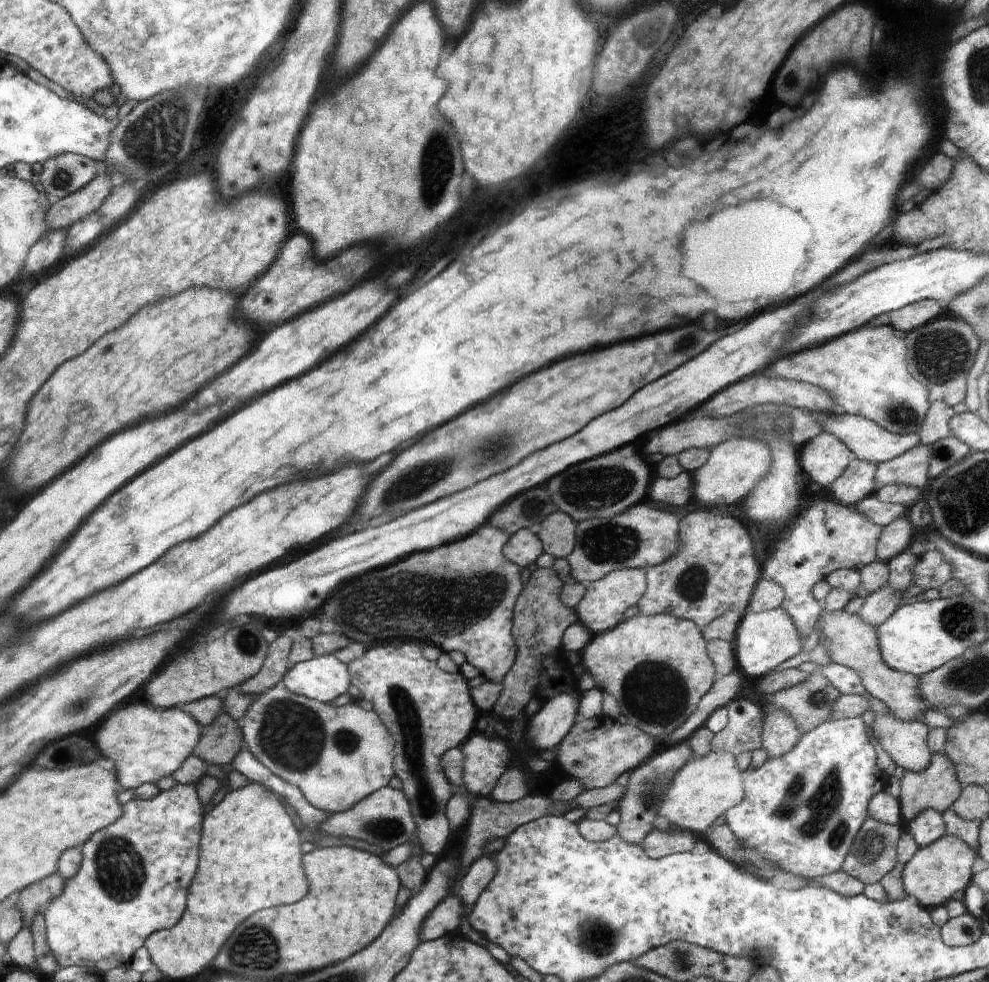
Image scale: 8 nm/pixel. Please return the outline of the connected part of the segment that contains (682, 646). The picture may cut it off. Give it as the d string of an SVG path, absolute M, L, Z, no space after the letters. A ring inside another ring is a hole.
M639 613L622 621L612 630L594 636L580 652L581 665L590 672L598 690L608 692L616 698L627 723L643 730L648 736L661 739L684 724L714 685L715 664L708 658L704 646L706 642L695 622L676 618L672 614L652 616Z

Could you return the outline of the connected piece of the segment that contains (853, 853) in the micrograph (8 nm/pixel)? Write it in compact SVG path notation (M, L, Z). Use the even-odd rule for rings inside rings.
M869 816L867 821L864 822L863 828L859 830L858 836L855 837L842 870L846 874L858 878L865 885L880 882L898 862L897 844L901 834L902 831L898 824L896 826L894 824L882 824L882 822L878 822Z

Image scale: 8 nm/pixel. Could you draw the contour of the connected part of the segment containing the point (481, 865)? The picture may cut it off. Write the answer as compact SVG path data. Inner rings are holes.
M483 855L475 860L470 869L462 878L462 886L458 892L466 908L470 908L482 891L491 884L491 880L496 876L496 858L492 855Z

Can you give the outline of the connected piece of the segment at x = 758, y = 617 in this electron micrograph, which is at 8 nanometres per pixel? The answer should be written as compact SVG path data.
M781 606L766 612L749 612L743 615L738 625L734 640L735 662L744 676L760 679L784 660L800 654L803 642L795 620Z

